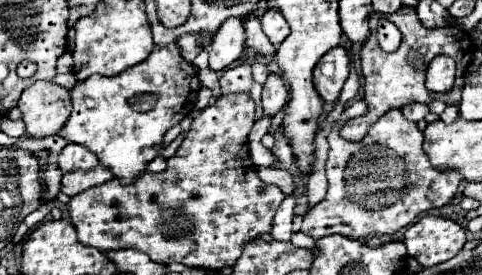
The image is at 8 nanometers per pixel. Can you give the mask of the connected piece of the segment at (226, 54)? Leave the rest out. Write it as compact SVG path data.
M229 18L217 30L209 46L209 68L219 72L235 62L245 46L245 26L241 18Z

